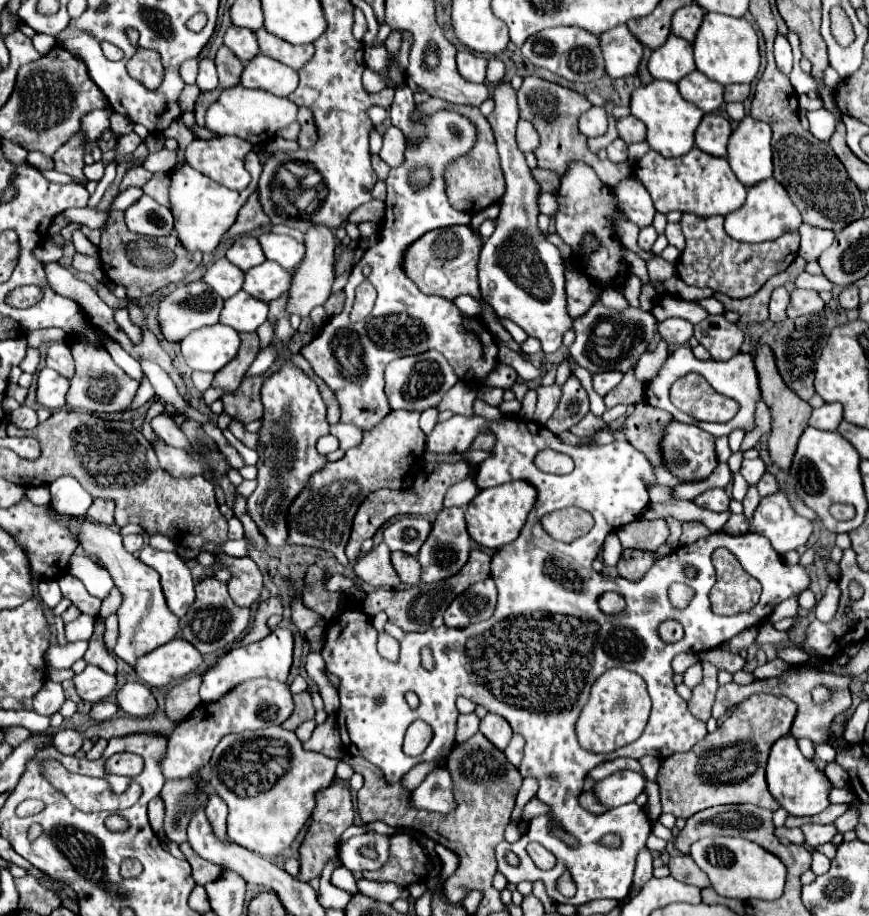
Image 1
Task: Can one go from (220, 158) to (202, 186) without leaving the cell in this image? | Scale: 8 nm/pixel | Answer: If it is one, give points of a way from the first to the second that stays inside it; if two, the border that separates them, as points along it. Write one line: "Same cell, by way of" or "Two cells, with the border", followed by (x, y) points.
Two cells, with the border (187, 162), (194, 169), (200, 171), (200, 173), (216, 181), (216, 183), (220, 183), (220, 185), (233, 190)

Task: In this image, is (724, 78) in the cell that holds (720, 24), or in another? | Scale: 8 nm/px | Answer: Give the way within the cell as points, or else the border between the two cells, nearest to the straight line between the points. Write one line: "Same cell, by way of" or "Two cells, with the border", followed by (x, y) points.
Same cell, by way of (729, 51)

